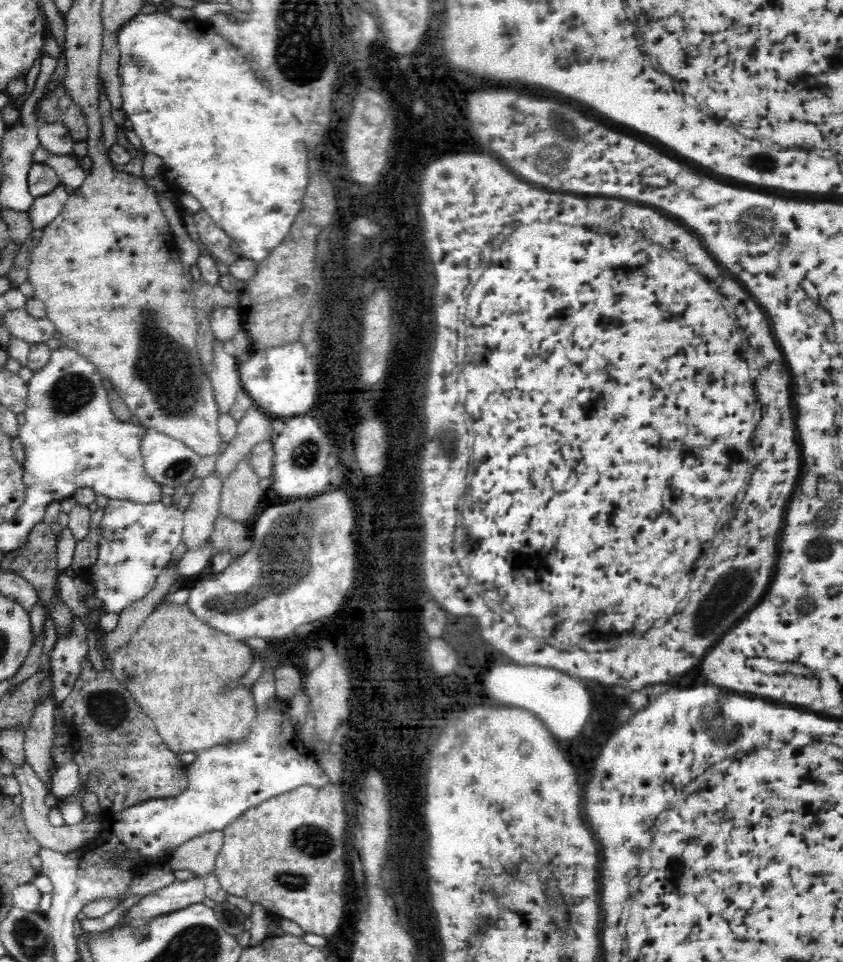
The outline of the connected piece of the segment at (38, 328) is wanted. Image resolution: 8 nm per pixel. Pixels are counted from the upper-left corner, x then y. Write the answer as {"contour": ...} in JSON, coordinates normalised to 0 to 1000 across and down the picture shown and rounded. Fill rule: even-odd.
{"contour":[[[30,320],[9,322],[1,332],[13,345],[13,349],[36,358],[53,357],[64,351],[66,344],[64,336],[55,328],[50,331],[36,328]]]}

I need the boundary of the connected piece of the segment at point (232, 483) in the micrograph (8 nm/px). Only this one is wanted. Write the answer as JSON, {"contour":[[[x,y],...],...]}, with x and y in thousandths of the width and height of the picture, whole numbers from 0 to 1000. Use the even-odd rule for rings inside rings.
{"contour":[[[295,474],[287,476],[282,480],[278,491],[265,500],[262,507],[262,519],[260,522],[260,534],[273,538],[278,543],[287,544],[289,547],[301,538],[305,534],[305,529],[312,523],[310,518],[313,517],[314,510],[308,508],[306,501],[307,495],[300,490],[300,486],[294,482]]]}

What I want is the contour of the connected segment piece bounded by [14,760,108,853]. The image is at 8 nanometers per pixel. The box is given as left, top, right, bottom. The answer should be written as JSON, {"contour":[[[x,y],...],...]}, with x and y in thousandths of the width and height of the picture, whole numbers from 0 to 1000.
{"contour":[[[31,793],[17,800],[17,807],[20,809],[25,819],[26,835],[25,845],[31,858],[31,861],[36,864],[36,867],[47,876],[49,881],[69,885],[70,887],[79,887],[91,881],[95,881],[102,874],[113,872],[120,864],[121,856],[128,857],[128,849],[121,847],[121,844],[102,847],[97,853],[93,857],[72,860],[65,860],[59,857],[58,853],[58,840],[52,835],[55,832],[56,821],[51,816],[51,813],[43,808],[43,804],[38,800],[38,797]]]}

